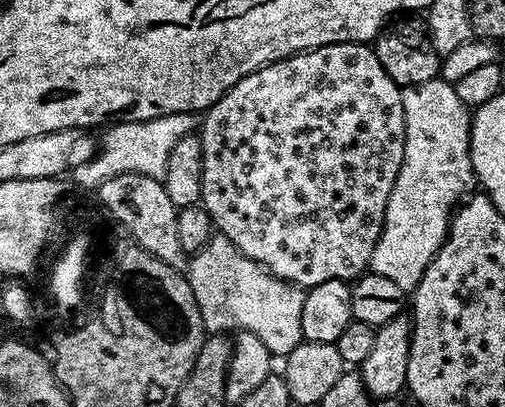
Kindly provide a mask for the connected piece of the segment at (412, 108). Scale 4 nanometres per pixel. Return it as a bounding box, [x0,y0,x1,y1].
[368,77,473,293]

